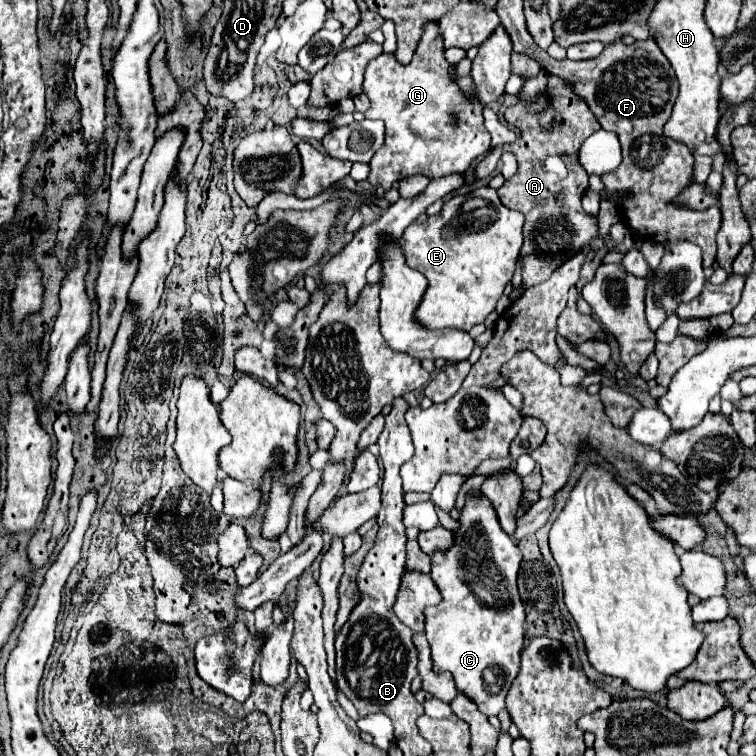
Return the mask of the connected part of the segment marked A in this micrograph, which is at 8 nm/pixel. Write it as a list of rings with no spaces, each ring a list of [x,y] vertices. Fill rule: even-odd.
[[[549,76],[545,96],[549,106],[541,114],[527,112],[523,102],[507,108],[505,112],[505,120],[521,128],[521,138],[503,146],[505,152],[515,154],[519,168],[517,174],[497,192],[509,210],[517,210],[525,216],[521,248],[525,286],[545,282],[561,262],[597,236],[597,220],[581,208],[581,196],[587,190],[589,174],[579,162],[579,144],[599,130],[599,122],[587,102],[579,98],[573,92],[573,86],[565,84],[559,76]],[[557,196],[565,196],[565,204],[557,204]]]

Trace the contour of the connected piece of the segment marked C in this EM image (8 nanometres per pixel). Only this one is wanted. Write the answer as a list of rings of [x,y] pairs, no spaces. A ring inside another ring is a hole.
[[[485,496],[467,500],[461,510],[461,528],[455,530],[455,546],[445,554],[433,554],[431,578],[441,590],[441,604],[425,610],[425,636],[431,646],[431,660],[437,672],[451,672],[457,690],[465,692],[485,716],[497,716],[505,708],[505,696],[511,682],[519,674],[521,648],[525,644],[525,608],[517,592],[517,572],[521,552],[517,542],[505,534],[497,522],[497,514]],[[475,592],[487,592],[491,602],[483,602]]]

